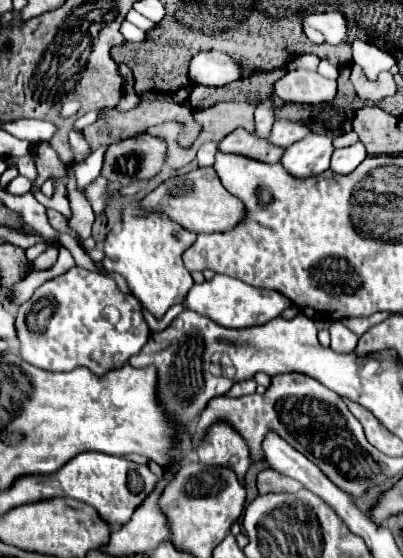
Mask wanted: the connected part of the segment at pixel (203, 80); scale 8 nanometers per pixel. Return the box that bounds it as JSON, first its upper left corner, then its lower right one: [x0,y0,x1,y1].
[190,51,242,87]

